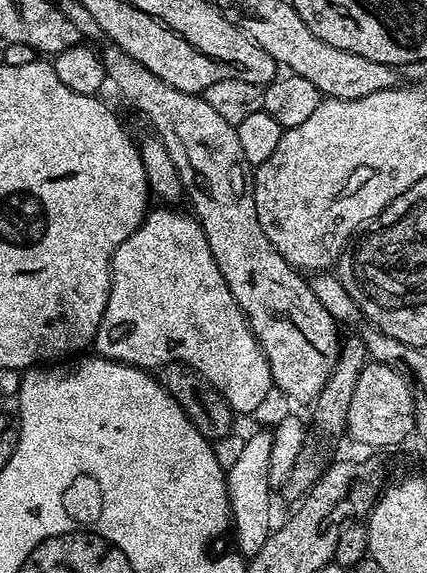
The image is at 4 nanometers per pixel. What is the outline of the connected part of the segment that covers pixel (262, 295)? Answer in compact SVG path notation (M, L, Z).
M108 43L106 45L107 46L105 48L102 47L100 51L105 78L110 83L113 82L115 87L122 93L123 97L145 115L153 126L151 128L155 131L155 134L157 134L163 144L166 145L167 153L170 154L170 159L173 161L175 168L178 169L180 183L184 187L185 196L188 201L191 201L194 207L194 209L192 209L193 214L201 223L204 236L207 239L207 244L210 245L210 251L213 253L215 261L218 262L218 267L222 271L222 275L226 278L226 283L230 286L230 291L234 294L235 300L238 301L239 307L242 308L244 315L247 317L252 332L255 334L256 340L259 341L260 348L262 348L264 355L267 357L267 363L270 365L271 369L273 386L278 391L281 390L284 394L294 399L300 399L302 401L308 400L308 402L315 400L318 392L325 387L326 381L329 380L330 373L336 368L337 357L342 342L341 335L338 335L340 327L331 311L322 305L317 295L314 293L311 284L307 281L307 278L295 267L290 266L290 264L285 261L285 258L274 249L269 238L266 237L265 230L262 229L261 222L258 221L257 207L254 205L253 189L251 185L252 169L245 159L242 145L239 144L235 124L223 120L223 118L211 108L210 104L203 99L203 96L189 91L174 89L173 86L162 81L156 74L150 73L148 69L142 66L140 62L135 61L134 57L130 57L130 55L126 53L125 50L121 49L120 46L113 43Z

